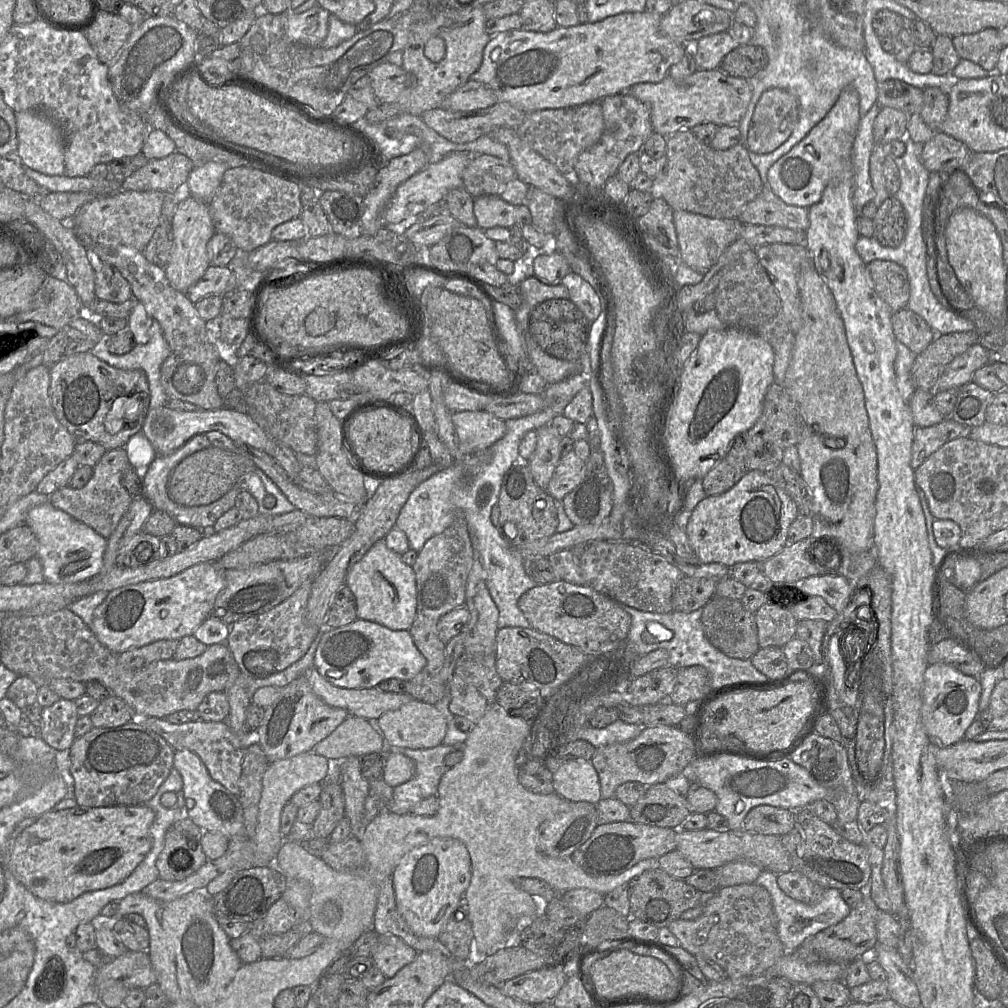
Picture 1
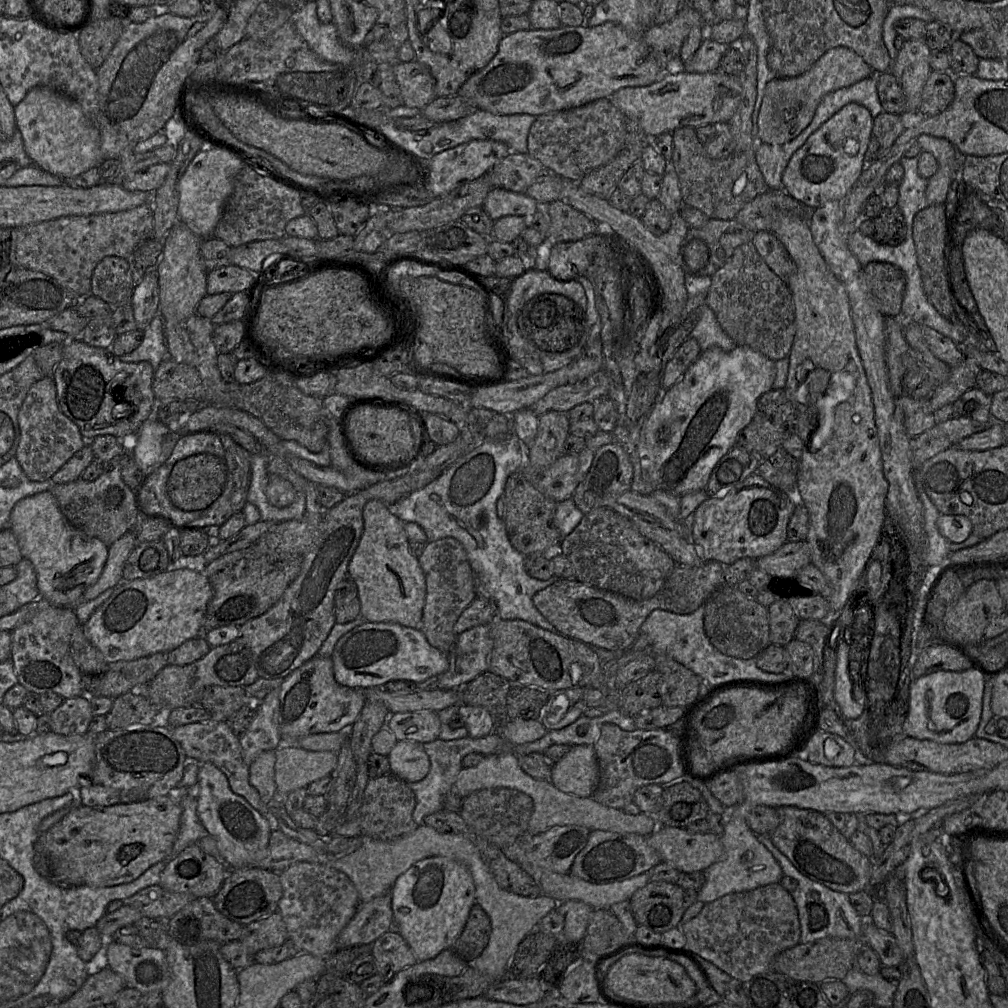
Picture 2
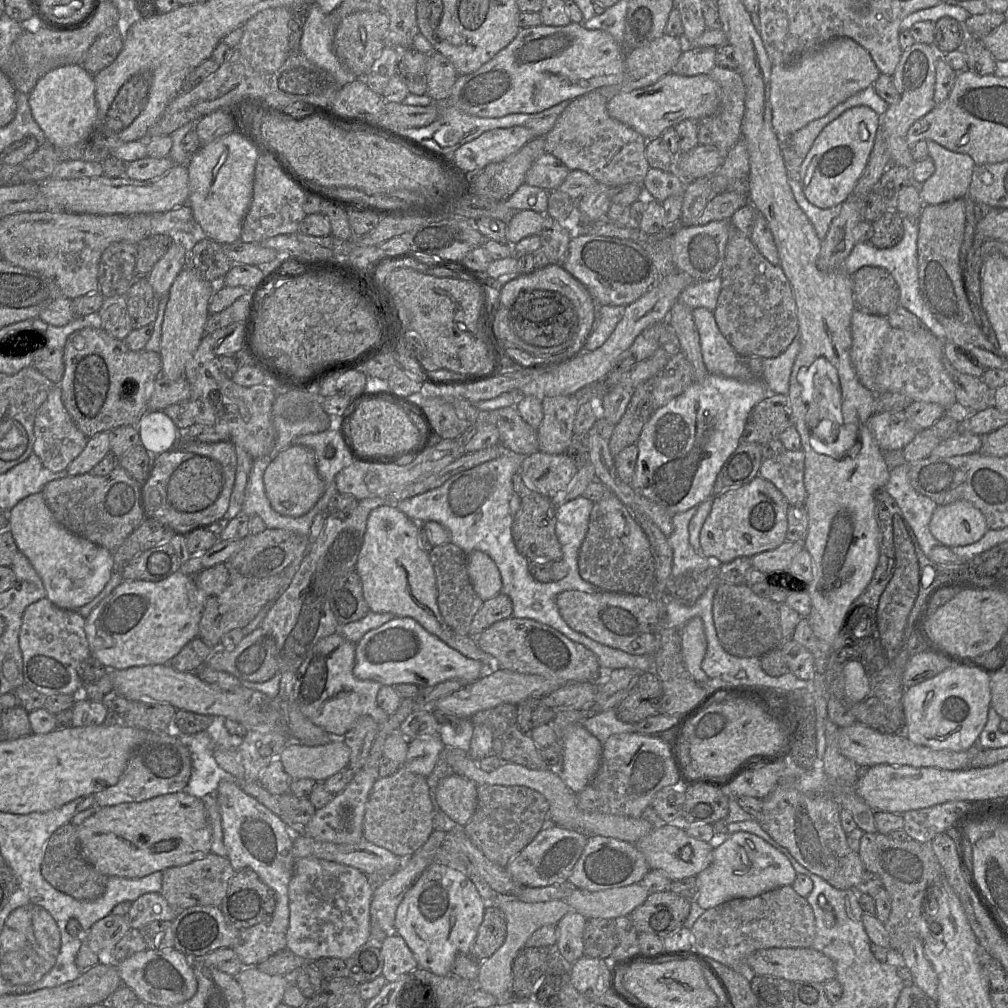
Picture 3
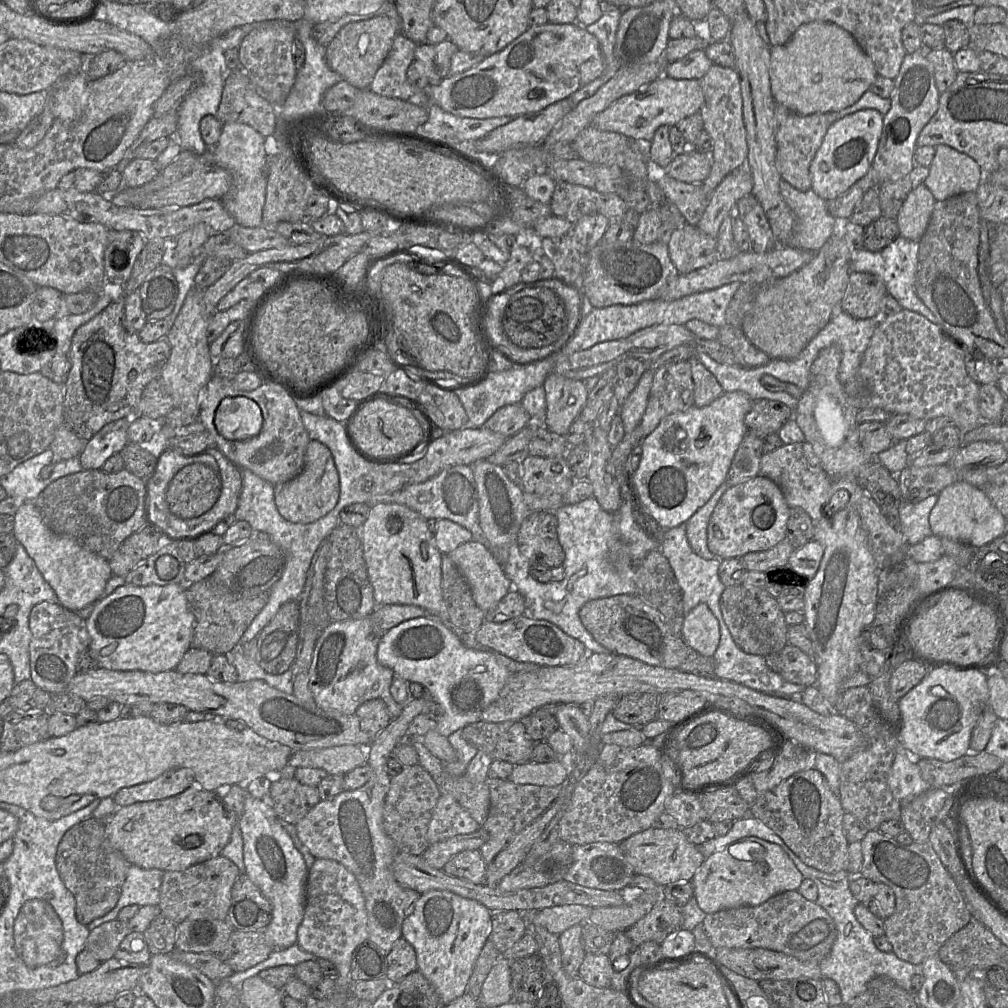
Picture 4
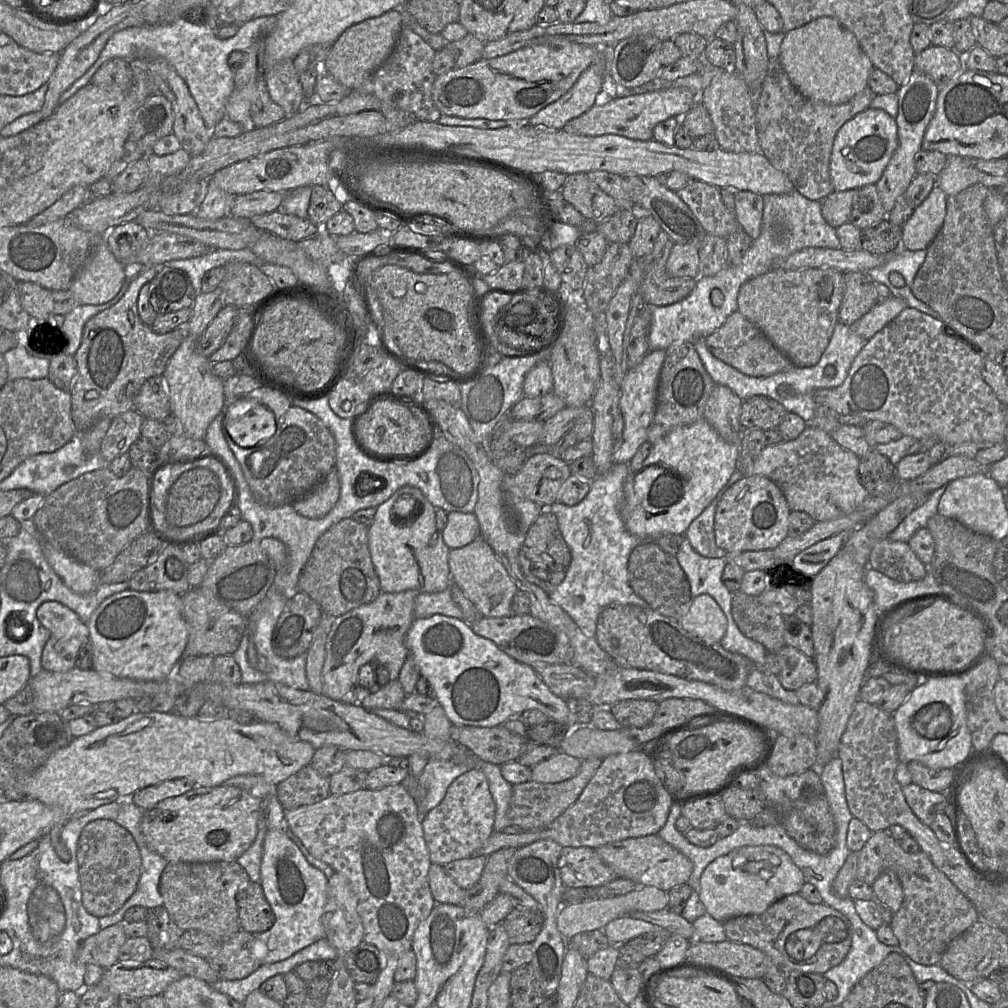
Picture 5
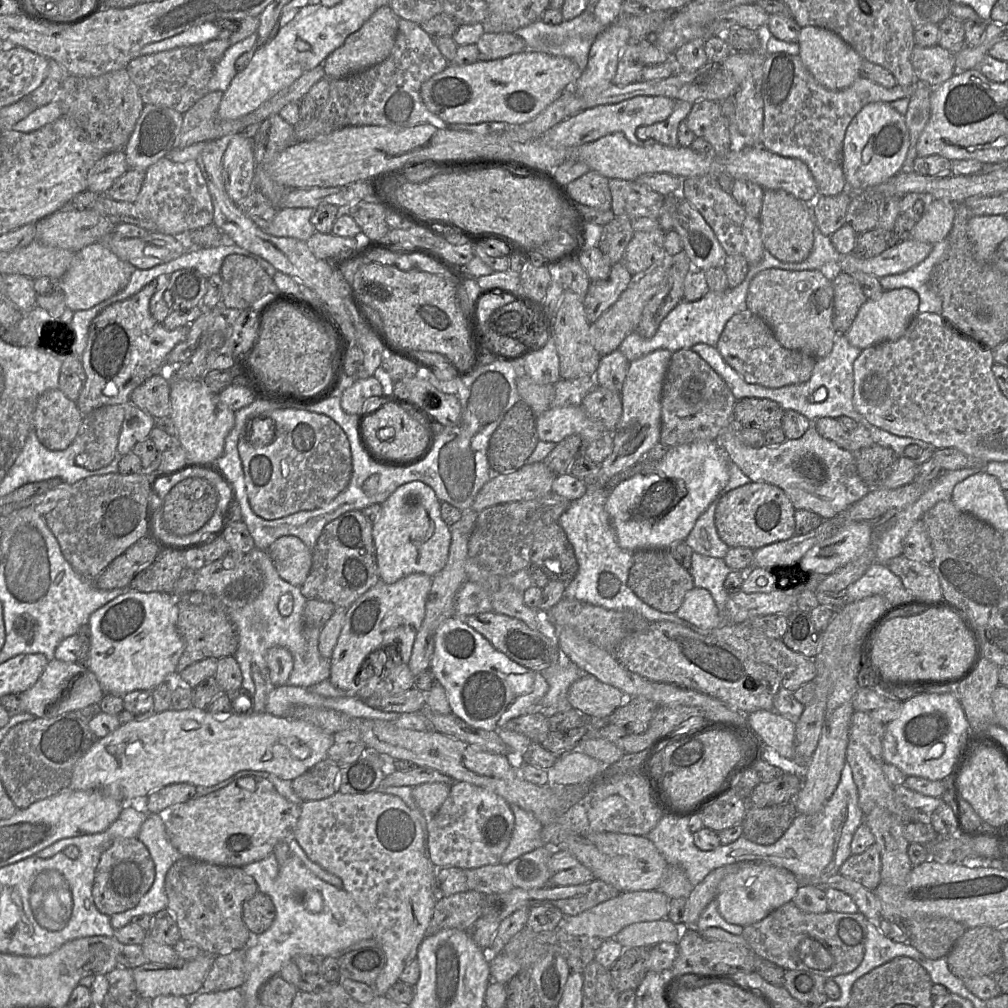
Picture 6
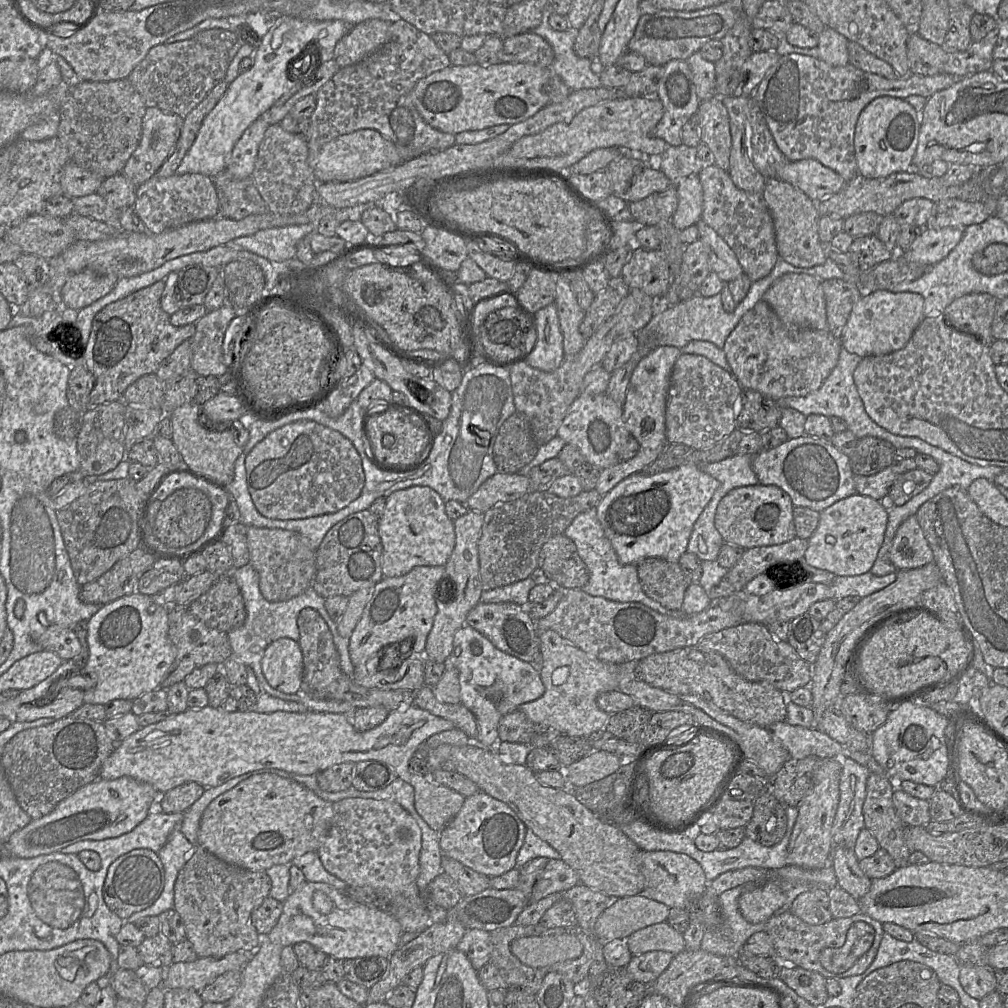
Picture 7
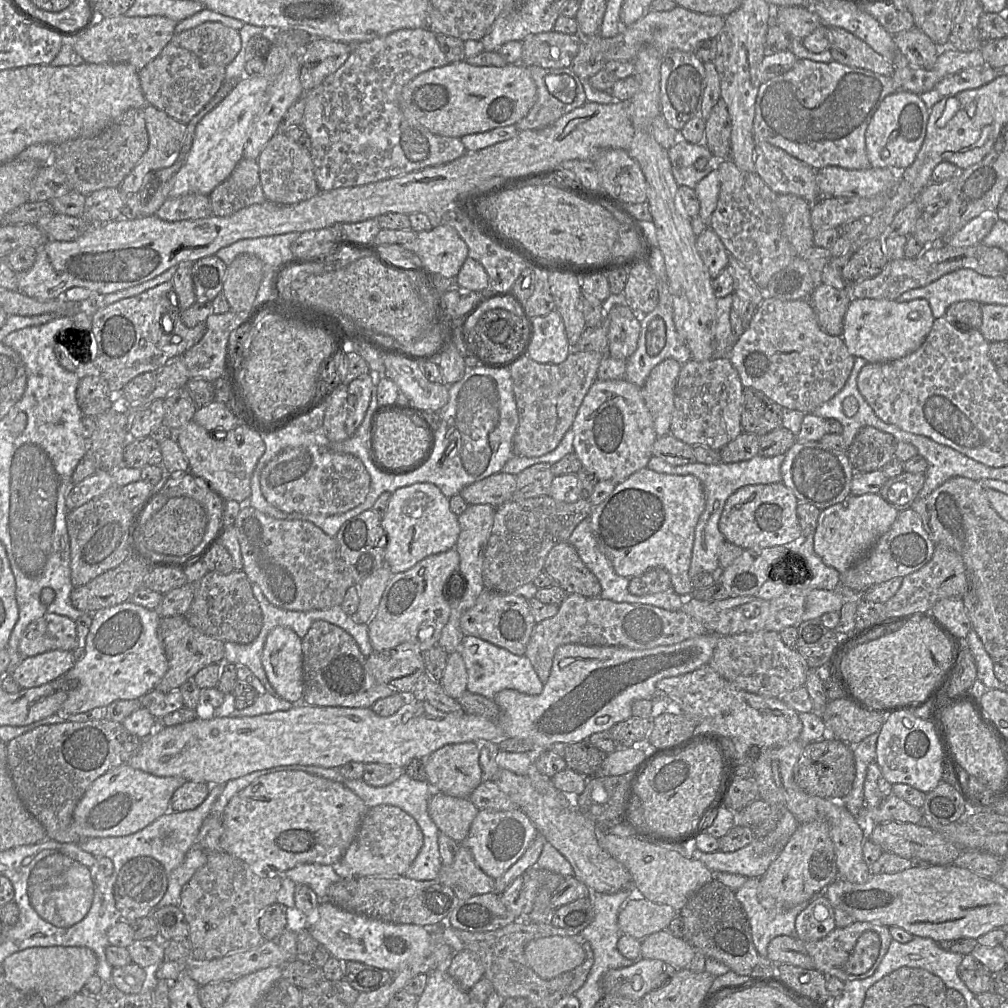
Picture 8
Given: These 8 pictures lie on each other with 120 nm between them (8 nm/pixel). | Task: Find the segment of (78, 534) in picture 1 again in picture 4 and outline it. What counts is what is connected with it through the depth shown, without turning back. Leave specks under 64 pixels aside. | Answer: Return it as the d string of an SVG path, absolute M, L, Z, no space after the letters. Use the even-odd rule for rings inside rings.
M34 501L24 502L14 514L12 534L24 546L43 578L54 590L60 605L70 611L81 610L92 603L112 576L109 561L105 558L89 551L74 538L51 531Z

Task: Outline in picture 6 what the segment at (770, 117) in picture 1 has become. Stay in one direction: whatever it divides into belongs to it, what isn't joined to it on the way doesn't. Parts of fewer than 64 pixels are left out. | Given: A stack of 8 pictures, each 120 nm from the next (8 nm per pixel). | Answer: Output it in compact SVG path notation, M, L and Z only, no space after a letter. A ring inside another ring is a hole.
M806 26L801 28L797 43L803 64L823 87L833 91L842 90L860 77L863 58L836 33L823 27Z

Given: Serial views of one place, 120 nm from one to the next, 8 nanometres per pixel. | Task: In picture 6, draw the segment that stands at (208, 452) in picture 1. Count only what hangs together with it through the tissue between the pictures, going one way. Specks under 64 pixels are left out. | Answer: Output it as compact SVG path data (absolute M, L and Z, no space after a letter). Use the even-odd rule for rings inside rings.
M192 477L176 484L164 499L164 529L189 536L213 516L218 503L215 488L205 479Z

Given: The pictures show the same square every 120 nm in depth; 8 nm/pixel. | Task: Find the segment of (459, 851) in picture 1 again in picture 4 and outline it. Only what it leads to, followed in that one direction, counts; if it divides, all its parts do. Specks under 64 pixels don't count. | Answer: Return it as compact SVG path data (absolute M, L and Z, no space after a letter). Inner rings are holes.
M430 890L420 894L412 912L402 924L402 937L414 948L417 970L433 986L445 1006L466 993L468 981L481 950L488 941L492 913L481 903L445 890Z

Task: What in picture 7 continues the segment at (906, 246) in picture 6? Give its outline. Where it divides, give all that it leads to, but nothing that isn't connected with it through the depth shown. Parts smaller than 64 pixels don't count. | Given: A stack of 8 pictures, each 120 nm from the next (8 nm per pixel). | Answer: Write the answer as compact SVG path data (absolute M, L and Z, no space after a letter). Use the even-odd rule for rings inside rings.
M923 227L910 248L902 253L908 262L934 265L944 259L961 241L965 227L931 229Z

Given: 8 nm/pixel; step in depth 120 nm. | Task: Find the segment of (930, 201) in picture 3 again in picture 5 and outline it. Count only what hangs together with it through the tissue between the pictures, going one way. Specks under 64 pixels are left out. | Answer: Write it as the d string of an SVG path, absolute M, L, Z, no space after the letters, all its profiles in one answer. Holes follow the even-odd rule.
M956 155L946 156L946 164L936 175L935 183L947 196L957 194L977 184L976 173L967 166L967 158Z

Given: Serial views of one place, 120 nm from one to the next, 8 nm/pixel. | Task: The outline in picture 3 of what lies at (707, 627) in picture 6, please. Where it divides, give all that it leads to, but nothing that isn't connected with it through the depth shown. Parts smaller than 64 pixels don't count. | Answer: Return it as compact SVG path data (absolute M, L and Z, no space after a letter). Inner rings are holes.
M696 616L681 629L681 650L684 666L691 677L701 685L710 679L701 668L707 649L703 621Z

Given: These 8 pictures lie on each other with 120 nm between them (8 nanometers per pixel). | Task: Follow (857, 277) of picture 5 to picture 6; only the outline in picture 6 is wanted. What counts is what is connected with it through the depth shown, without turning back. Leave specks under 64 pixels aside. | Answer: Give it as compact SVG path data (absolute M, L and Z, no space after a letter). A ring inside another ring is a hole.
M842 272L832 280L834 288L833 326L837 334L844 334L852 325L860 307L867 300L858 282Z

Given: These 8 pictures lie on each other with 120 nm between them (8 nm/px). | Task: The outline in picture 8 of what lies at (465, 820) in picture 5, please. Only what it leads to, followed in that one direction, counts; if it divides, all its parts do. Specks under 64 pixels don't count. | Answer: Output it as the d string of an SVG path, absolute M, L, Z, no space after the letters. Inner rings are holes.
M517 809L511 811L479 810L467 837L461 842L472 853L479 868L493 879L503 876L525 853L538 835L527 815Z

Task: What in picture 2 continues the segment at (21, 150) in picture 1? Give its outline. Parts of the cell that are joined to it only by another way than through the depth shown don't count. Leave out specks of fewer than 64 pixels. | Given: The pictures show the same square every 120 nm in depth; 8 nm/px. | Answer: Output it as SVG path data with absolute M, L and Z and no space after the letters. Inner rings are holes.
M46 86L32 88L24 99L15 106L16 128L20 131L24 149L32 163L62 179L76 177L90 168L100 166L104 161L101 152L99 130L72 98Z

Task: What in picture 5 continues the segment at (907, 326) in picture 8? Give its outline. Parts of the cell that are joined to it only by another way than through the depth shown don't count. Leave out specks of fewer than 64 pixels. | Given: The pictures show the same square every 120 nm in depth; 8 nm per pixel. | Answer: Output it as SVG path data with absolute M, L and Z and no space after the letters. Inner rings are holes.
M891 296L886 301L877 303L850 327L857 335L869 340L907 307L905 300Z

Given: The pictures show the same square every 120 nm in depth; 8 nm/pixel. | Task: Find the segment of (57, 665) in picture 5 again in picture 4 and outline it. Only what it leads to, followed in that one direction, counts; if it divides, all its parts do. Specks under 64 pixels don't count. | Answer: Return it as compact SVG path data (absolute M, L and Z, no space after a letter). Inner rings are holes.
M44 601L31 609L29 628L32 635L29 644L30 680L51 695L64 693L77 674L76 665L80 653L89 649L90 636L85 620L60 604Z

